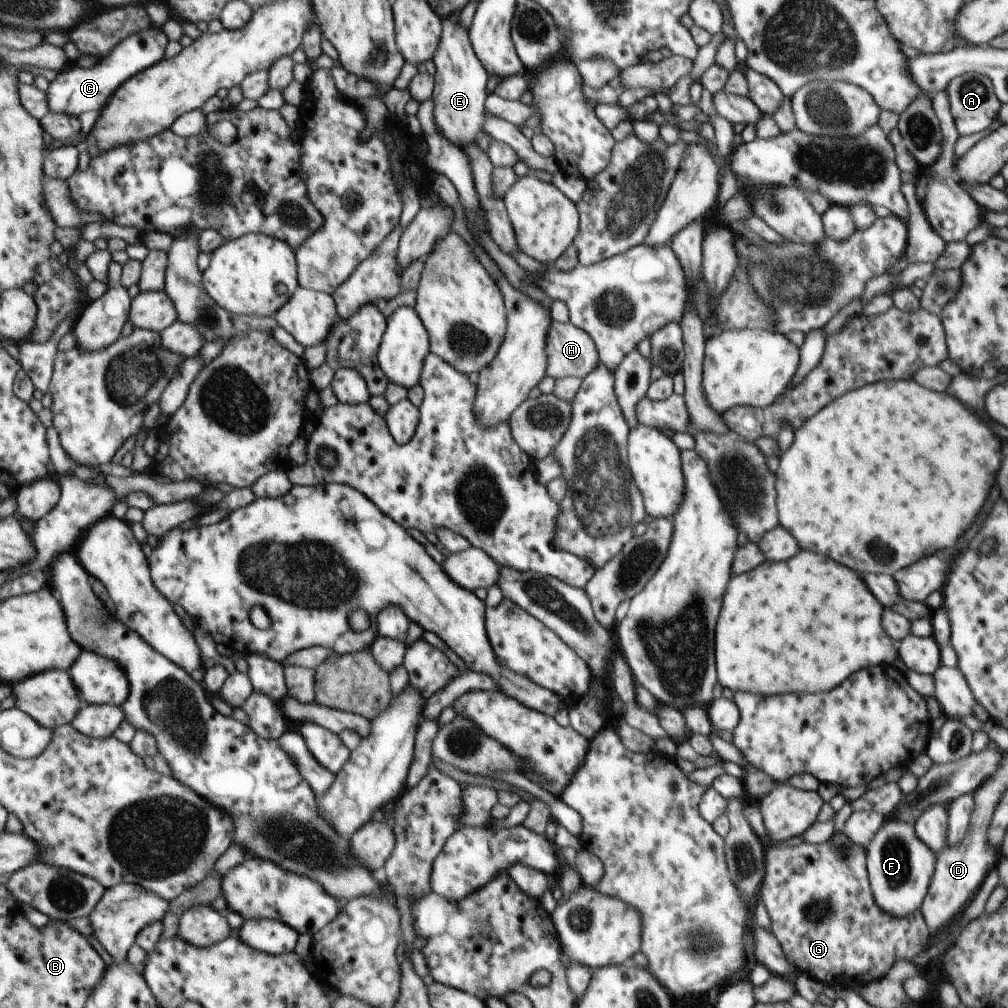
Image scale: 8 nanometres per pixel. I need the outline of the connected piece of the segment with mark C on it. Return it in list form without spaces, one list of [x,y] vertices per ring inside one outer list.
[[[153,27],[124,40],[110,52],[110,55],[100,58],[93,68],[79,68],[71,65],[68,70],[59,74],[48,90],[52,111],[76,117],[94,110],[102,112],[110,105],[113,95],[117,94],[126,82],[163,62],[167,58],[170,44],[163,30]]]

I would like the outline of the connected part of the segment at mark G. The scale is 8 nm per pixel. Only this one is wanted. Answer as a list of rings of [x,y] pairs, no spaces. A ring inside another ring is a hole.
[[[767,844],[765,876],[760,888],[762,905],[771,921],[771,934],[778,940],[786,959],[800,973],[808,973],[828,987],[859,989],[885,977],[898,961],[914,962],[930,944],[932,934],[919,910],[895,917],[878,907],[866,876],[865,848],[856,844]]]

